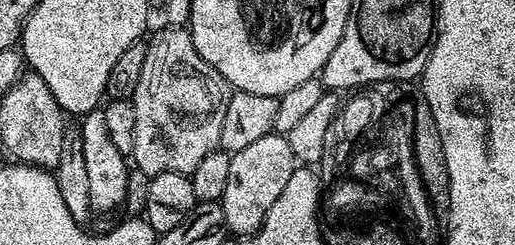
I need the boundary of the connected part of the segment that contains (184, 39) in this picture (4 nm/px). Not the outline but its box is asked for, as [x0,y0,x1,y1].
[130,25,230,177]

